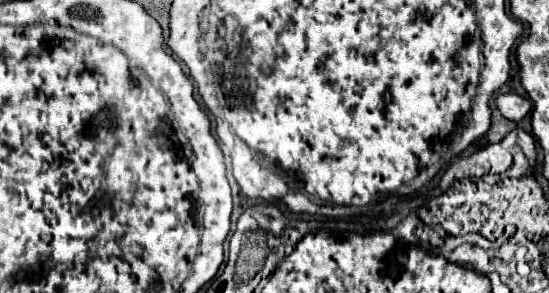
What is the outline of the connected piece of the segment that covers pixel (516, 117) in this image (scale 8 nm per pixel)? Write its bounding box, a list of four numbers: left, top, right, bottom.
[494,93,530,123]

